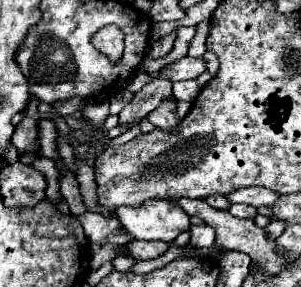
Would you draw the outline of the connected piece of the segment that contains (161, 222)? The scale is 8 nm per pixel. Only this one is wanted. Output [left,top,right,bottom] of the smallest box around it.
[115,201,191,241]

